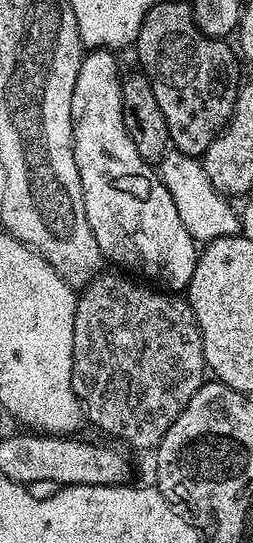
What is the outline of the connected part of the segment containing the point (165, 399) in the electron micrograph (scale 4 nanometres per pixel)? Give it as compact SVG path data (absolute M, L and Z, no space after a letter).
M106 270L95 276L91 284L81 289L80 295L77 297L78 305L74 315L74 377L72 378L72 386L74 393L82 402L84 416L89 423L91 420L100 431L107 432L110 436L119 436L124 443L131 444L134 448L154 450L157 449L159 442L164 438L164 434L172 426L172 422L176 422L176 418L180 418L180 414L188 406L188 402L192 402L194 395L202 389L202 385L208 376L208 369L204 358L202 335L198 329L196 318L190 309L189 299L182 297L181 300L178 297L181 295L171 294L166 290L157 292L154 289L157 287L147 286L146 284L141 288L136 288L137 282L136 279L133 284L127 284L126 281L119 280L113 271Z

